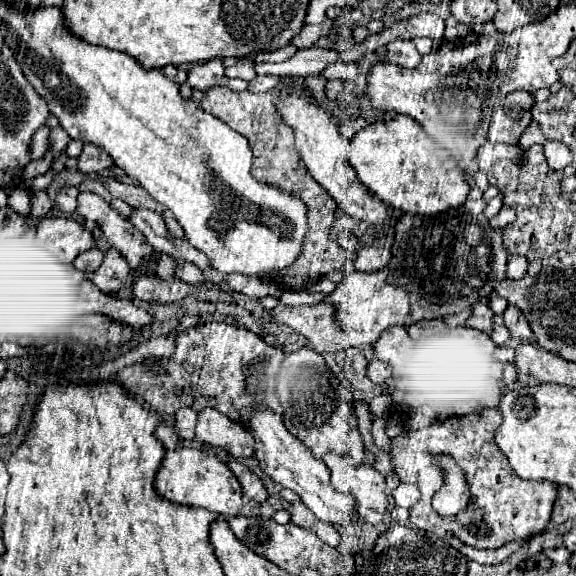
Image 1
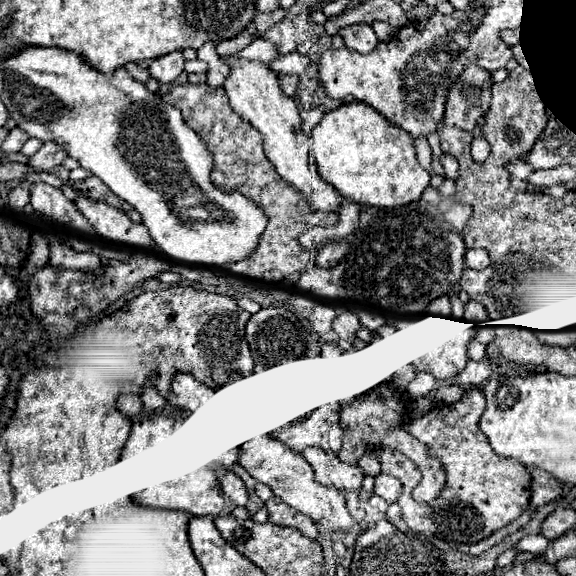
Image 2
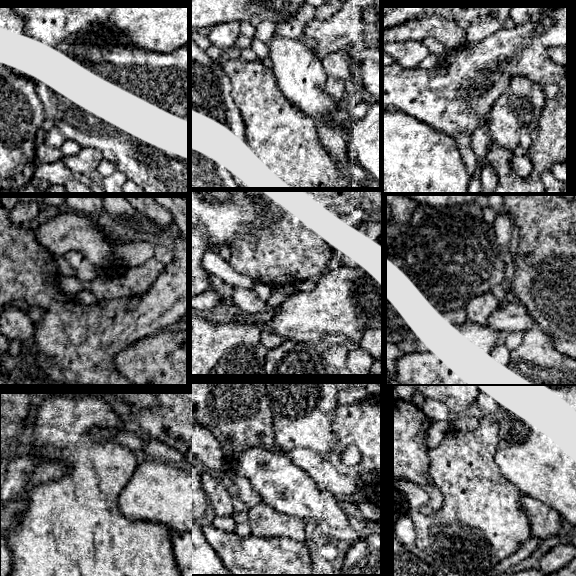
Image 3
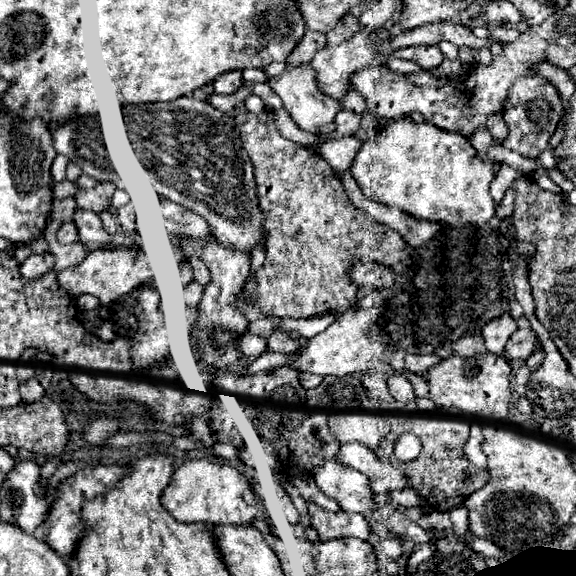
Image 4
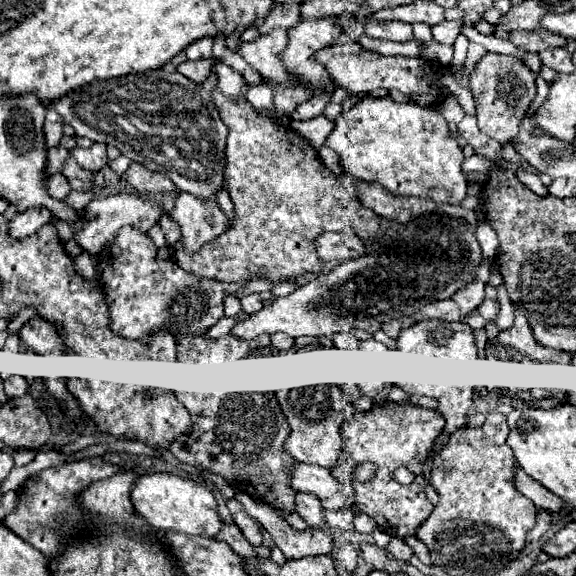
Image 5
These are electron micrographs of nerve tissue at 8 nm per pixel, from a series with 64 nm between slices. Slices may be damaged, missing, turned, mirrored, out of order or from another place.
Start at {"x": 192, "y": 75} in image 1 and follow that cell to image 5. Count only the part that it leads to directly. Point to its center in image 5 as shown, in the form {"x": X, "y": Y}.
{"x": 201, "y": 49}

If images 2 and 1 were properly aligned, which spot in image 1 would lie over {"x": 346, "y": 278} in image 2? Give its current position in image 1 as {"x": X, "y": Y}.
{"x": 383, "y": 282}

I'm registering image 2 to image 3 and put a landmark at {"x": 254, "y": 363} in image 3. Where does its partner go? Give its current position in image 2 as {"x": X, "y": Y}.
{"x": 235, "y": 328}

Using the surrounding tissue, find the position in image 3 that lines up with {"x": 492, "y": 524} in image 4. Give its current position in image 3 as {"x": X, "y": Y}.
{"x": 435, "y": 546}

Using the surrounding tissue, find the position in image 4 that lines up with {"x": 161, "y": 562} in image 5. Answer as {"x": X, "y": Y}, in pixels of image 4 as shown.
{"x": 190, "y": 559}

